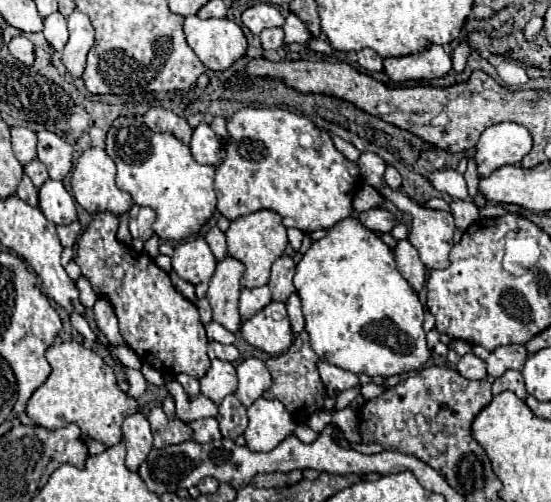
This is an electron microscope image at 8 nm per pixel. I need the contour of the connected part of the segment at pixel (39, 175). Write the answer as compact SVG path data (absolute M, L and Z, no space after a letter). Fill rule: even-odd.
M39 158L31 160L29 164L25 164L25 174L29 174L29 178L33 180L33 184L35 184L37 188L41 188L43 182L49 178L49 176L47 176L47 168L45 168L45 164L43 164Z

